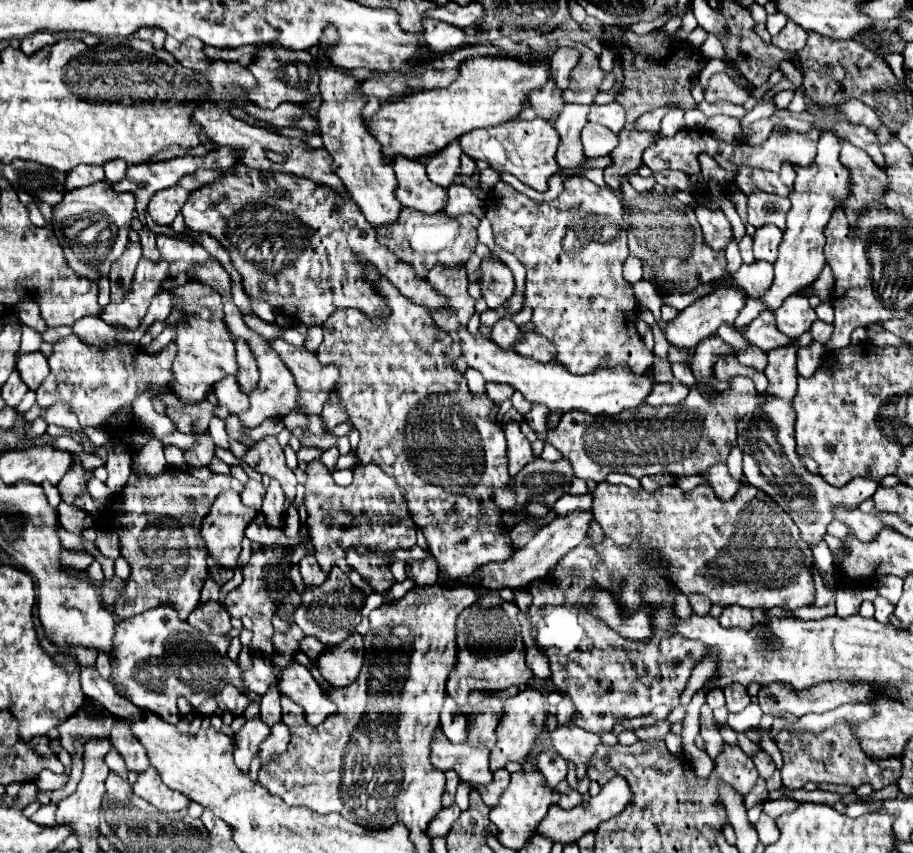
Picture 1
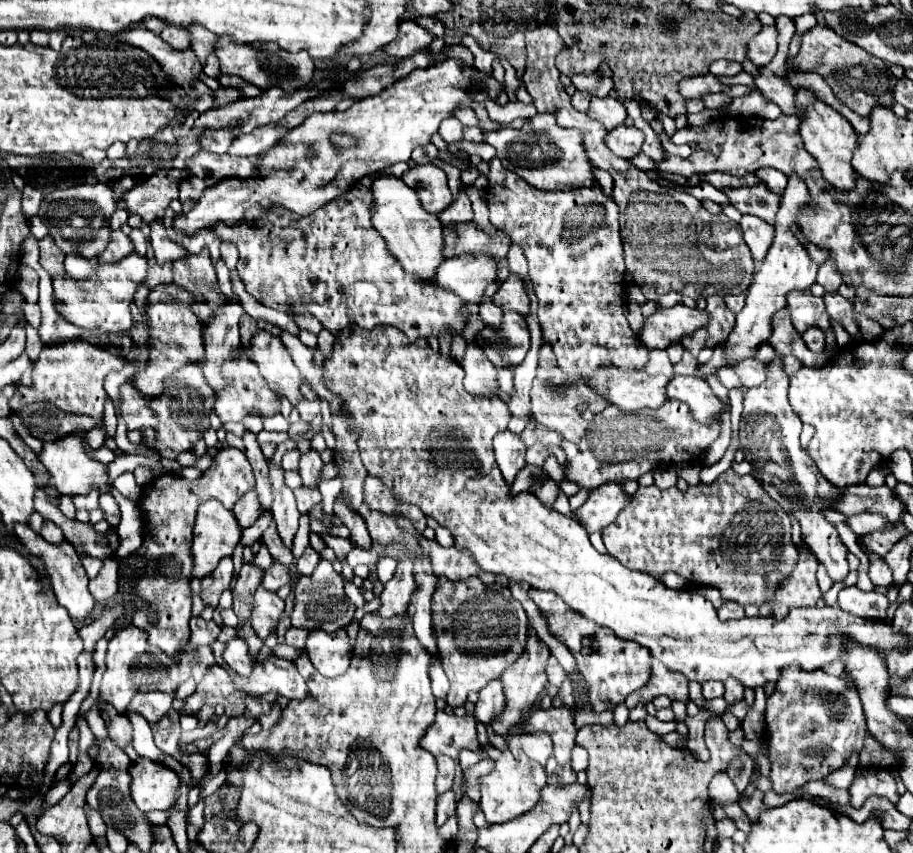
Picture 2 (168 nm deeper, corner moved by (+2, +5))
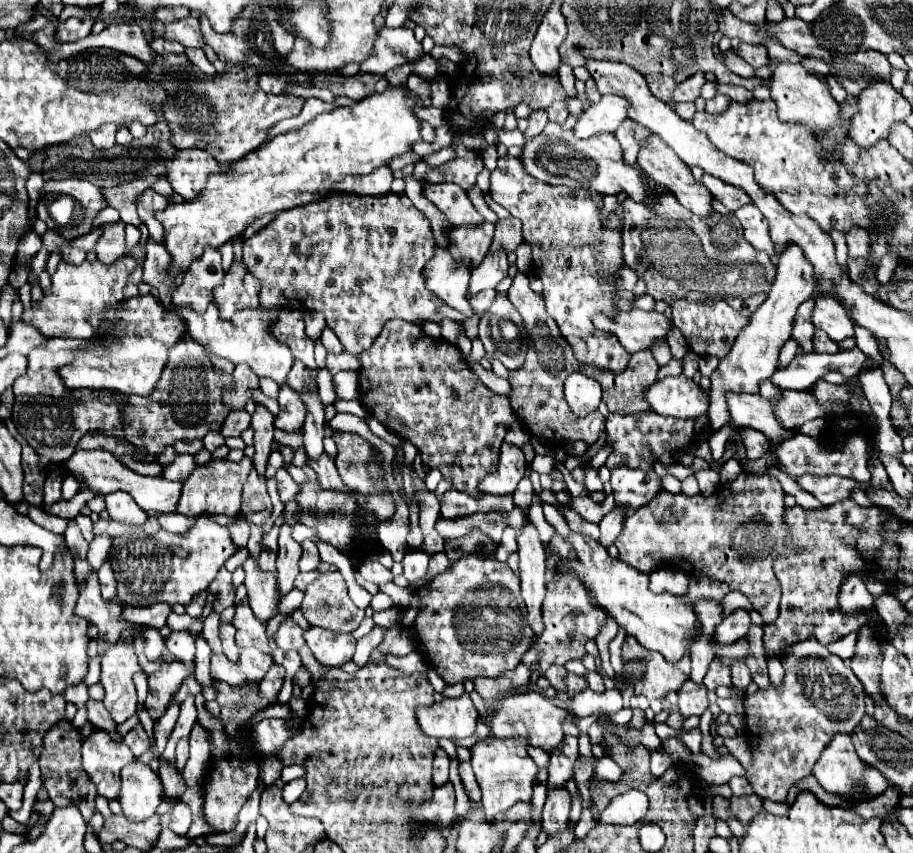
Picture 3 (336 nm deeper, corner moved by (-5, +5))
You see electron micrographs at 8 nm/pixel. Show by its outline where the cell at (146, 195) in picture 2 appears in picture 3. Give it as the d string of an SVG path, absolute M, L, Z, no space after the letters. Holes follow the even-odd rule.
M149 175L144 179L134 179L130 183L123 183L118 187L104 189L104 195L110 201L110 207L120 211L120 219L130 225L140 225L140 217L137 213L136 199L148 187L156 182L157 177Z

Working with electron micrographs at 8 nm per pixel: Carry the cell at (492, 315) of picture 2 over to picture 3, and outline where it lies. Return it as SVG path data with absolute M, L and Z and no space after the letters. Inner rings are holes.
M488 289L488 291L480 291L478 295L474 295L470 299L470 305L476 315L484 315L488 311L488 307L494 303L494 299L496 299L496 291Z

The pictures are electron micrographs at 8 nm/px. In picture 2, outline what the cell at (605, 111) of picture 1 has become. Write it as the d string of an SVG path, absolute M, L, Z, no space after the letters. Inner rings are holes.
M593 97L591 99L591 107L587 111L587 115L599 123L603 123L609 131L615 129L617 125L623 125L625 117L627 117L627 111L625 111L625 105L613 97Z

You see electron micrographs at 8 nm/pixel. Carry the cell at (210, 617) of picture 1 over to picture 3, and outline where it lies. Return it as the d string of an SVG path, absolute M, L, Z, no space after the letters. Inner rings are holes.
M198 633L196 635L196 659L194 659L196 673L194 673L194 677L202 685L202 695L206 697L206 701L214 699L214 687L212 687L212 679L210 679L210 655L212 655L212 649L210 649L208 641Z

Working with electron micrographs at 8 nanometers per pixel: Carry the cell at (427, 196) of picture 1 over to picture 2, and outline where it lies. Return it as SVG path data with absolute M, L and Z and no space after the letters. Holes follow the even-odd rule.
M417 165L401 179L407 187L417 191L423 207L433 215L439 215L453 203L453 195L447 187L447 175L437 165Z

